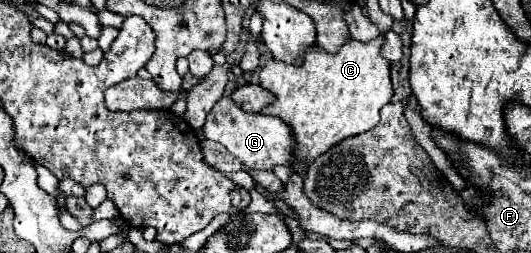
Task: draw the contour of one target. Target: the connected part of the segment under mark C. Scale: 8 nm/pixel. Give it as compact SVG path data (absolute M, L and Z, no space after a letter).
M383 36L369 42L347 38L337 54L327 54L319 44L313 44L301 64L271 58L261 68L261 86L275 94L275 102L263 114L277 116L293 128L297 142L295 162L313 162L343 138L367 132L379 122L379 110L393 98L391 62L381 56L383 44Z

